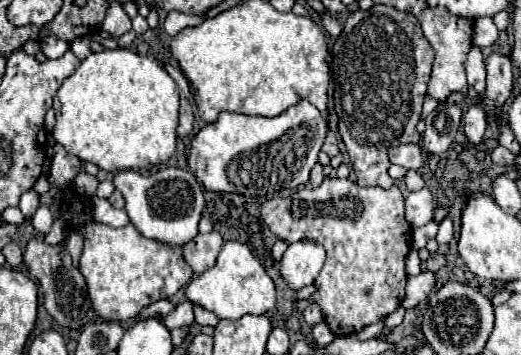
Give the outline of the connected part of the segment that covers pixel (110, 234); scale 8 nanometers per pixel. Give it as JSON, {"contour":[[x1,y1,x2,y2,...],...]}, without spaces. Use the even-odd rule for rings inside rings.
{"contour":[[55,144,55,154,49,166,51,190,47,194,41,194,39,200,53,210,55,218,65,218,75,230,85,236,79,270,87,282,93,310,105,320,123,322,135,318,145,306,175,296,177,290,193,278,193,270,183,260,179,246,153,242,151,238,137,234,137,228,133,224,113,228,97,222,93,218,91,200,87,196,75,196,71,186,71,180,75,180,81,168,83,166,77,156,71,156,63,146],[61,194,65,194,65,198,59,198]]}

